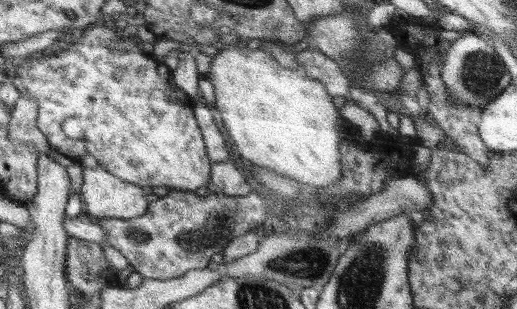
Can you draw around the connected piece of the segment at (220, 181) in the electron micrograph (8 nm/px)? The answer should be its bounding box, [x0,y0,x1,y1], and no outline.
[211,162,253,196]

